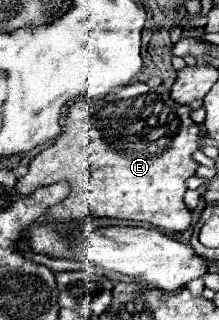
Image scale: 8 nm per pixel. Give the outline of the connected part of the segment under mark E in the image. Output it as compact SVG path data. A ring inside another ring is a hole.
M135 81L125 89L109 95L97 105L97 99L77 99L69 105L65 119L65 131L43 149L29 165L23 179L17 181L19 193L33 193L37 187L51 185L55 181L69 181L71 193L63 203L49 209L49 221L71 221L85 217L119 217L145 221L155 227L177 233L191 225L191 211L187 209L183 195L187 191L185 179L195 173L199 163L191 157L199 149L201 127L189 117L191 107L179 105L169 95L169 89L155 89L147 83Z

